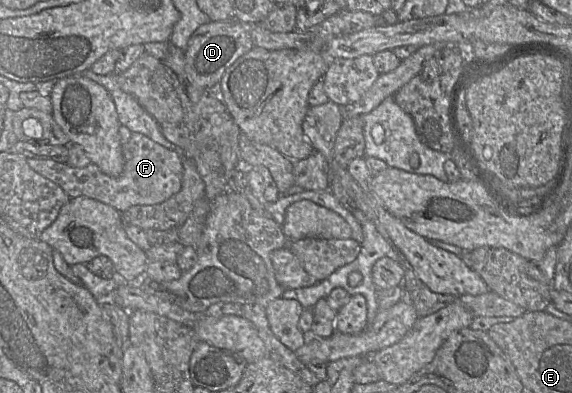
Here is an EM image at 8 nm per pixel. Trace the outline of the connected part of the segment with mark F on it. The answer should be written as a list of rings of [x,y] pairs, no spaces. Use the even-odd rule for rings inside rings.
[[[132,132],[130,140],[122,145],[124,169],[118,177],[104,174],[94,163],[77,168],[52,159],[26,158],[26,161],[38,174],[59,185],[70,198],[86,196],[123,213],[136,205],[160,204],[180,191],[184,154],[179,150],[167,149],[141,133]]]

